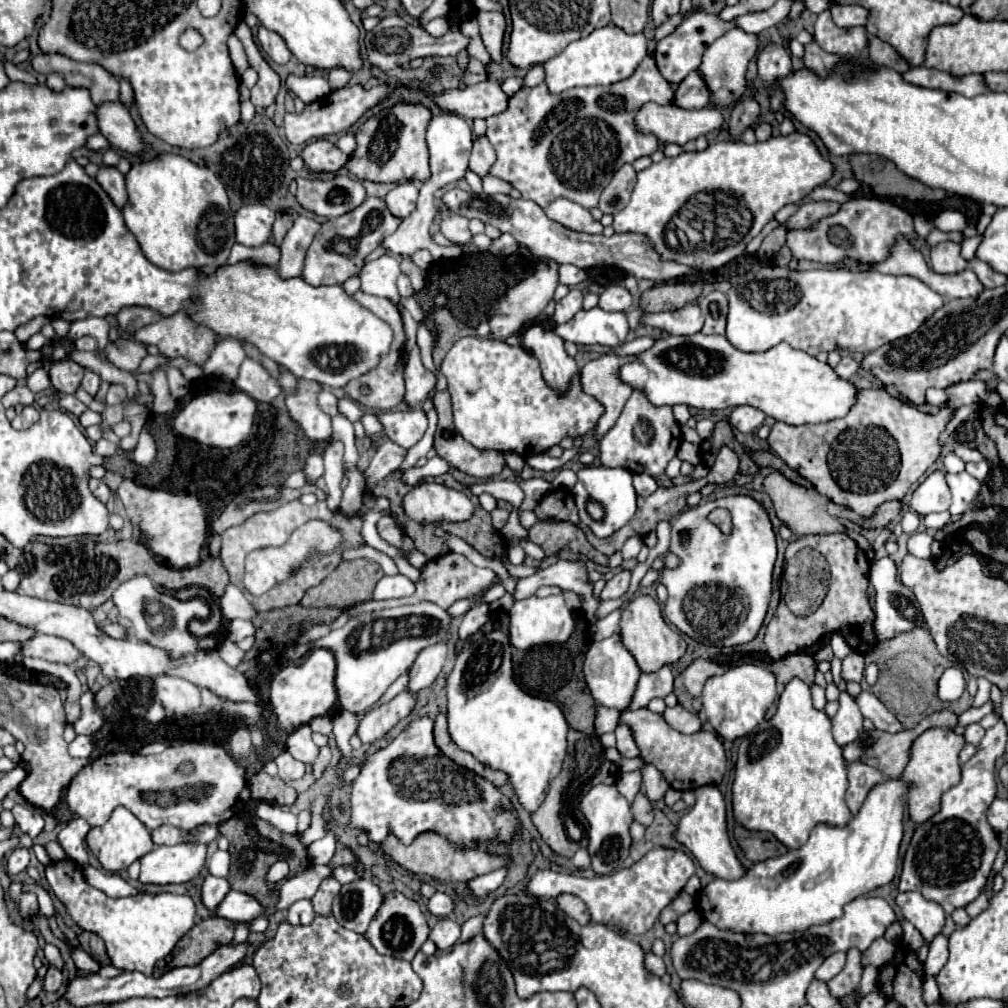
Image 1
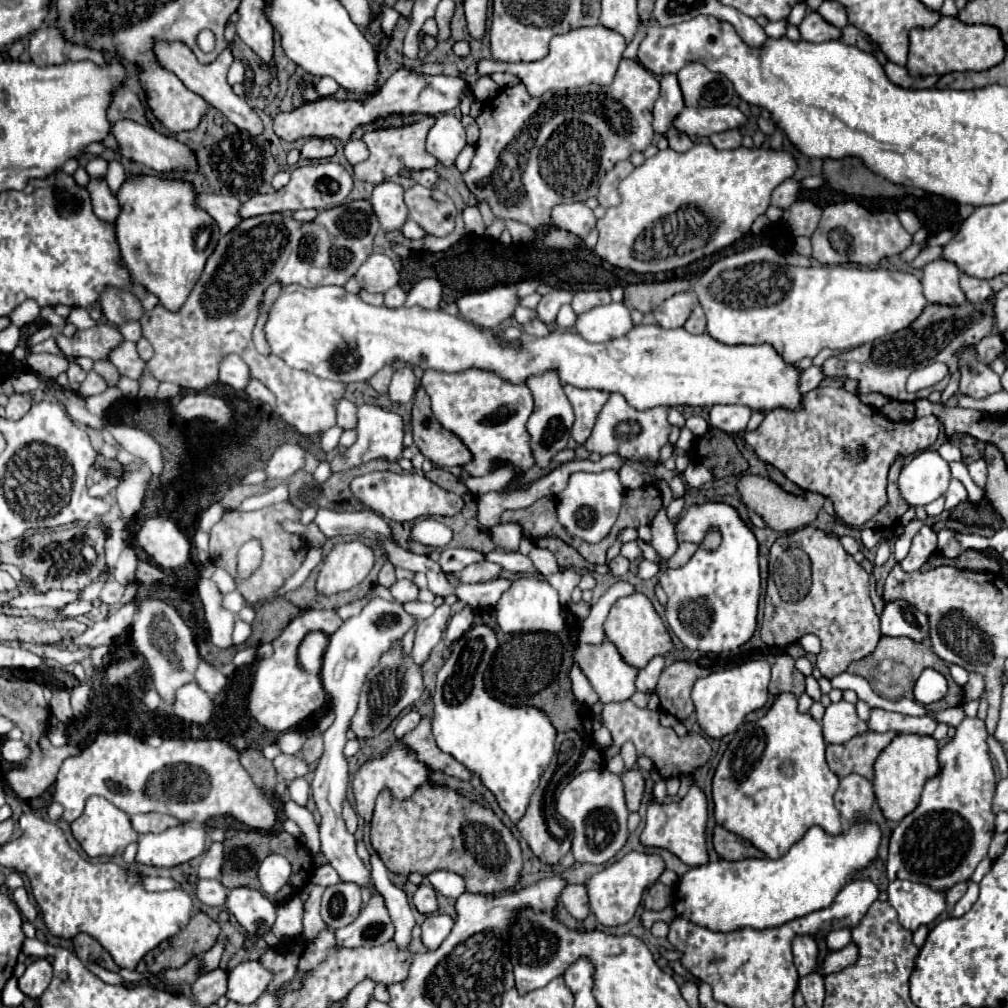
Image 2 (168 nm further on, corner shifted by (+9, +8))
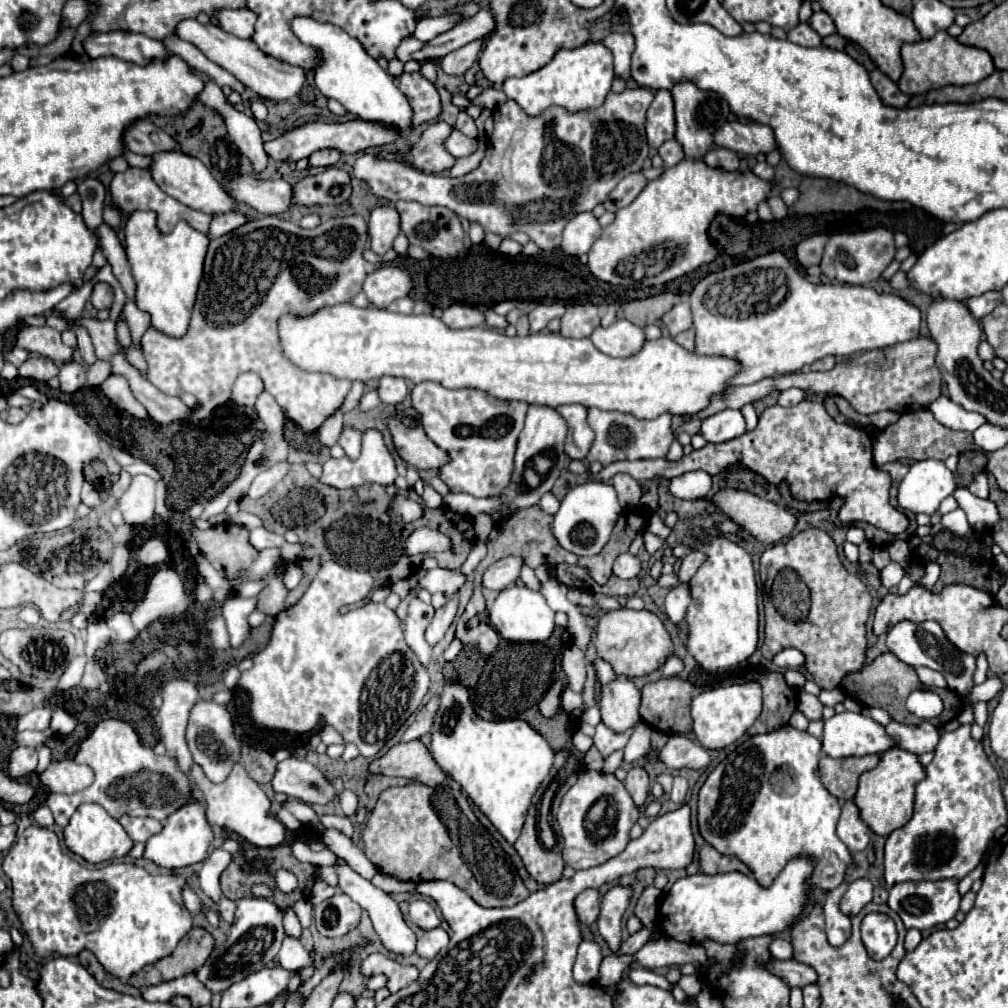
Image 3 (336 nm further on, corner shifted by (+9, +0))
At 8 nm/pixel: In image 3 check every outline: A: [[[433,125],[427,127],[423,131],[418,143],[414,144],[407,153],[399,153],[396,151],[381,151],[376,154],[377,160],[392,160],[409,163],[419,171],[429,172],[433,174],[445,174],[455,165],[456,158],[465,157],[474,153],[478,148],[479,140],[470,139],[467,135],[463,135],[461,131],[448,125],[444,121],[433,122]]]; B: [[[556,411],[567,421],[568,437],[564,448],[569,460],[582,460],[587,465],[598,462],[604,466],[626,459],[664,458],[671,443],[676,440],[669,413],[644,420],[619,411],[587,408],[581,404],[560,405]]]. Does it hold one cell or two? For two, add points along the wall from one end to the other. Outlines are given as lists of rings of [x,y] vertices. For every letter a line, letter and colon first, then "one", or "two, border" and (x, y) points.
A: two, border (454, 128), (442, 144), (455, 158)
B: two, border (589, 408), (587, 411), (587, 421), (593, 432), (593, 440), (585, 455), (585, 460)

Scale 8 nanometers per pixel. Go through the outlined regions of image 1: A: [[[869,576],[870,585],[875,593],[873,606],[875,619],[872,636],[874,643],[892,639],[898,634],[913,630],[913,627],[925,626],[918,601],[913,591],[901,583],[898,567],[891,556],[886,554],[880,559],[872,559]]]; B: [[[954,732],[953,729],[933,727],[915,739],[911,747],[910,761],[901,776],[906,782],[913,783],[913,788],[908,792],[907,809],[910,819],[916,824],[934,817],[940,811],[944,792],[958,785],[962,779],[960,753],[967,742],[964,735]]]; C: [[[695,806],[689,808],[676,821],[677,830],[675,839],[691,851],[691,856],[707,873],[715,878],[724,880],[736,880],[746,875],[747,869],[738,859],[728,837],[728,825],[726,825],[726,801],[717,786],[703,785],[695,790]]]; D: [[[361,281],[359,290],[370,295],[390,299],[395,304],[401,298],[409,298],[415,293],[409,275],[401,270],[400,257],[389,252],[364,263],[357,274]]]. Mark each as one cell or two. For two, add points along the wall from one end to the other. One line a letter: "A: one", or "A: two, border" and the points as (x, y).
A: one
B: one
C: one
D: two, border (402, 271), (396, 278), (398, 294), (401, 297)

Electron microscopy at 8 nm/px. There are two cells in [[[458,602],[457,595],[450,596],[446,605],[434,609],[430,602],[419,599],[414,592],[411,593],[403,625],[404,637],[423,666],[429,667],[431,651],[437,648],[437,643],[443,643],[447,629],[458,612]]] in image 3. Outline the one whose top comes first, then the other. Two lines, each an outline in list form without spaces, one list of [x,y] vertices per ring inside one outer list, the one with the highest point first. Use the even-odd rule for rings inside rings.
[[[414,592],[408,601],[407,617],[404,623],[404,637],[407,645],[417,655],[423,666],[429,667],[431,651],[434,647],[426,643],[424,634],[426,628],[431,624],[436,609],[430,602],[419,599]]]
[[[450,596],[446,605],[436,609],[431,624],[425,630],[425,640],[429,646],[437,648],[437,643],[443,643],[443,638],[447,632],[447,629],[452,625],[452,621],[457,614],[458,596]]]

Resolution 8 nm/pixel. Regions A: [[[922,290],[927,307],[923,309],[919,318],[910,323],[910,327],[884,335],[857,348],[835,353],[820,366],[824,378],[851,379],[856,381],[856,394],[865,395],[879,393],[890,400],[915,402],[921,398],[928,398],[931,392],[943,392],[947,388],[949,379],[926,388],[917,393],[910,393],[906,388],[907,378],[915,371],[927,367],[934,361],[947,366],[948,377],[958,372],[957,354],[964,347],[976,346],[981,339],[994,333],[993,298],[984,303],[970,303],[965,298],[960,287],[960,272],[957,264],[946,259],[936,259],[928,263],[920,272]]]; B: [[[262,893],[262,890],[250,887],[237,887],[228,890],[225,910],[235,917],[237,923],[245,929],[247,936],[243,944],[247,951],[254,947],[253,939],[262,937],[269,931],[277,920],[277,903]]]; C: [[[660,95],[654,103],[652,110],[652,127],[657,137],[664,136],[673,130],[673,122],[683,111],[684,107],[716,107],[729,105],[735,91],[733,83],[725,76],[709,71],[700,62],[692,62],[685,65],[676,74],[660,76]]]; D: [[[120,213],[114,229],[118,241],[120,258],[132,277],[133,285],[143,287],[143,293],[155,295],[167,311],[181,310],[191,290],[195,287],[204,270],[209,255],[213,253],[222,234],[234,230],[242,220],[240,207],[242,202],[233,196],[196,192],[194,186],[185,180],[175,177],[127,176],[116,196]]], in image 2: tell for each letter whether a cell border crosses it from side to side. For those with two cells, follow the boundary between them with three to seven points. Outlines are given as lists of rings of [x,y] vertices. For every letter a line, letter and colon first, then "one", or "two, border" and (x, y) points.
A: two, border (967, 301), (949, 305), (928, 304)
B: one
C: two, border (676, 74), (678, 87), (686, 106)
D: two, border (196, 192), (195, 205), (204, 210), (213, 219), (221, 234)

